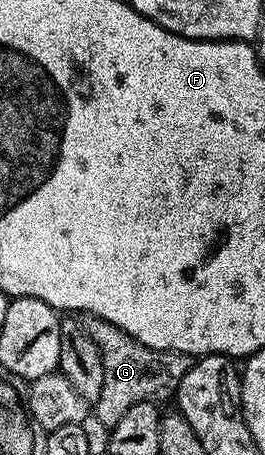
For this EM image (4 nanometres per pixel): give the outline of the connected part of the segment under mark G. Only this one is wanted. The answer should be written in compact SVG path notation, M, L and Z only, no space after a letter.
M88 316L82 322L85 332L94 344L98 344L98 352L102 356L102 392L94 404L94 418L105 428L111 428L134 408L134 404L155 402L164 404L176 393L182 376L191 368L193 359L186 354L173 350L155 350L130 336L122 328L110 324L110 320L102 320Z

